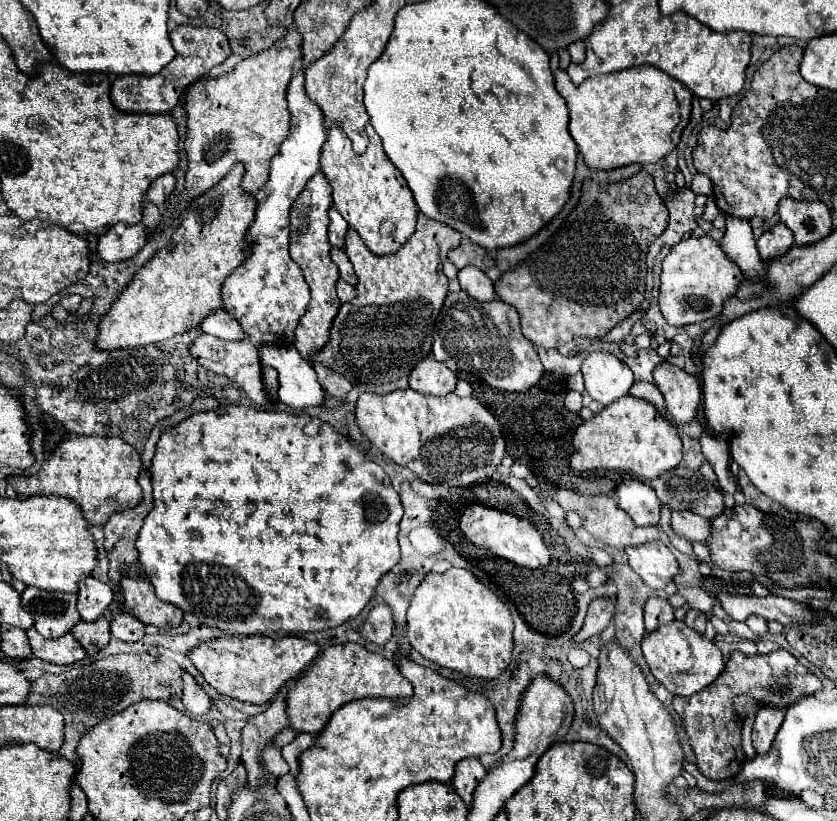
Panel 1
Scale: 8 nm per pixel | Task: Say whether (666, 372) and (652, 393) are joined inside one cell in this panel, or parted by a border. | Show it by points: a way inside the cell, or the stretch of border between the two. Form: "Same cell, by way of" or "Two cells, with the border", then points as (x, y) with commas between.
Two cells, with the border (654, 382), (655, 385), (657, 385), (657, 387), (661, 390), (661, 393), (663, 394), (666, 410), (668, 413), (667, 417)

